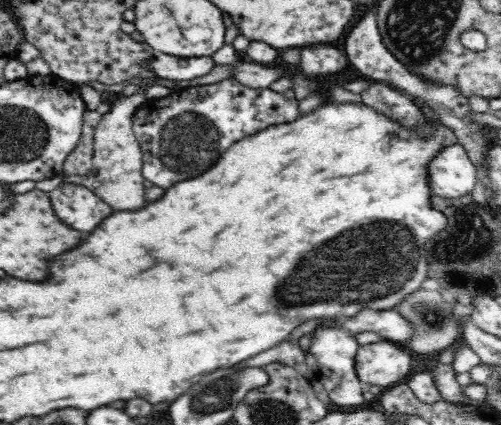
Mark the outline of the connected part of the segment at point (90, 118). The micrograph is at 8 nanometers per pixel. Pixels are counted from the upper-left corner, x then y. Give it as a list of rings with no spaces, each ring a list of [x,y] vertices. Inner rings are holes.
[[[87,109],[83,116],[82,135],[80,136],[78,145],[68,154],[64,162],[63,176],[86,176],[93,171],[94,134],[101,115],[95,109]]]

